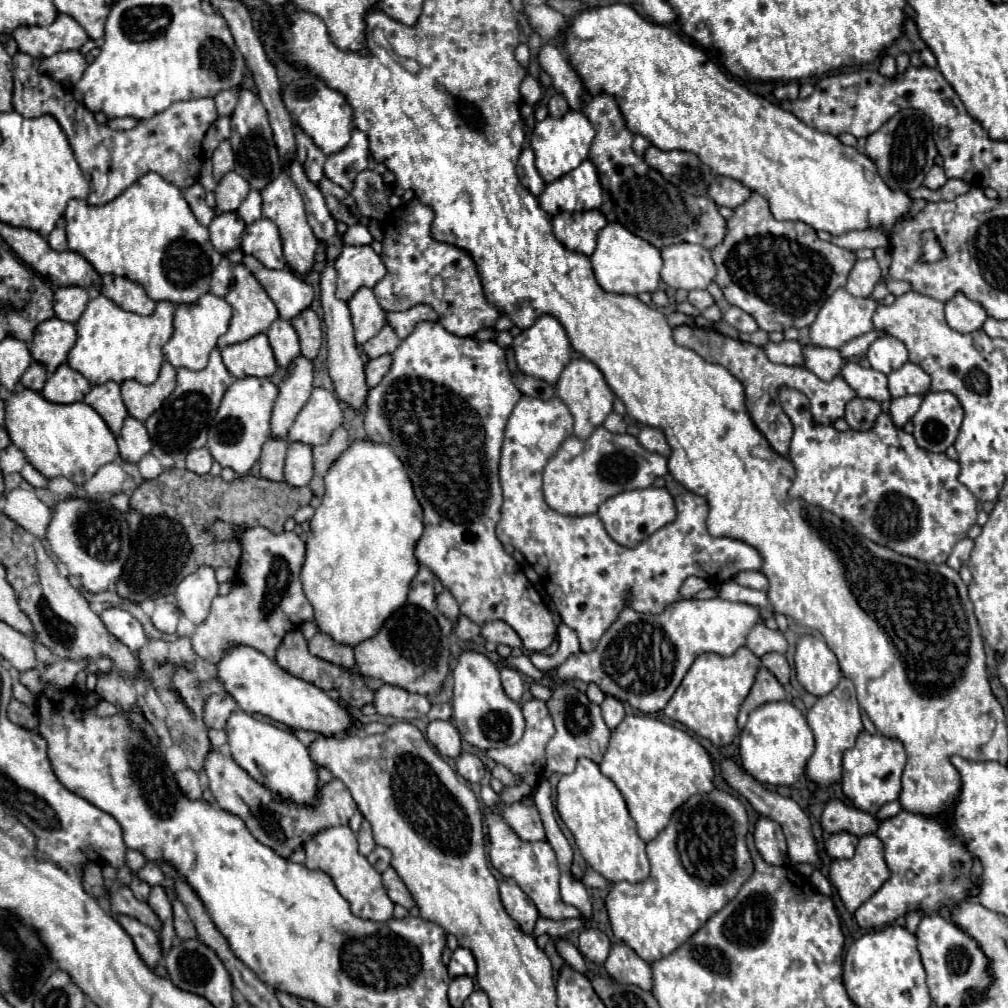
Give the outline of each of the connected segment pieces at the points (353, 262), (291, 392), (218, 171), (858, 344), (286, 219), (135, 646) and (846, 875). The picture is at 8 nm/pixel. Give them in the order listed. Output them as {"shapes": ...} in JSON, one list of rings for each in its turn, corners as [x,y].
{"shapes":[[[[345,246],[335,260],[337,270],[337,296],[339,300],[349,300],[359,288],[373,288],[387,268],[379,254],[371,246]]],[[[299,356],[287,370],[285,380],[279,384],[279,396],[271,414],[271,436],[287,438],[287,432],[299,414],[299,410],[309,400],[313,390],[313,360]]],[[[223,140],[219,144],[219,148],[213,152],[213,176],[215,176],[215,182],[219,182],[219,178],[227,172],[233,170],[233,164],[235,164],[235,156],[233,156],[233,150],[231,150],[231,144],[229,140]]],[[[871,330],[869,334],[863,334],[863,336],[859,336],[859,338],[851,340],[851,342],[847,342],[847,344],[839,350],[841,356],[845,356],[845,358],[851,358],[851,356],[865,356],[865,354],[867,354],[867,348],[879,338],[879,334],[883,334],[883,332]]],[[[281,172],[279,178],[275,178],[271,184],[267,184],[267,188],[261,190],[261,196],[263,196],[263,216],[275,222],[279,228],[285,262],[295,274],[301,274],[301,276],[309,274],[315,264],[315,250],[317,250],[319,240],[313,234],[311,226],[307,224],[307,214],[305,214],[301,192],[295,190],[295,184],[291,182],[291,178],[285,172]]],[[[107,608],[99,612],[99,618],[103,620],[105,628],[119,638],[133,654],[139,652],[139,648],[145,644],[145,634],[141,624],[123,608]]],[[[873,834],[859,838],[859,844],[857,844],[853,858],[833,860],[831,868],[829,868],[829,880],[839,890],[839,896],[841,896],[841,900],[849,912],[855,912],[863,902],[867,902],[883,886],[883,882],[889,876],[891,876],[891,870],[885,862],[885,856],[883,856],[883,842]]]]}

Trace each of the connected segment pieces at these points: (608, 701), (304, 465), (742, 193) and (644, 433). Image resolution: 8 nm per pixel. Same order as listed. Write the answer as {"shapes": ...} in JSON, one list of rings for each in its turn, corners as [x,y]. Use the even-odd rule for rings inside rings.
{"shapes":[[[[605,696],[605,702],[601,704],[601,712],[603,712],[605,724],[607,724],[611,730],[615,730],[615,728],[621,724],[623,716],[625,716],[623,704],[621,704],[617,698],[613,698],[613,696]]],[[[291,442],[285,460],[285,482],[291,486],[307,486],[311,476],[313,476],[311,446]]],[[[717,178],[709,190],[707,190],[709,198],[717,204],[717,206],[727,206],[727,208],[735,208],[739,204],[743,204],[749,196],[751,190],[745,188],[741,182],[733,180],[733,178]]],[[[643,426],[641,432],[639,432],[639,436],[637,436],[637,440],[649,452],[657,452],[657,454],[661,454],[665,458],[669,458],[669,454],[671,454],[671,448],[669,448],[669,444],[665,440],[665,434],[659,428]]]]}

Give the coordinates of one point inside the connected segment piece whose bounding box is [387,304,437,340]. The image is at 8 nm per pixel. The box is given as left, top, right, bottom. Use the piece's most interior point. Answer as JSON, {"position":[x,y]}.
{"position":[403,322]}

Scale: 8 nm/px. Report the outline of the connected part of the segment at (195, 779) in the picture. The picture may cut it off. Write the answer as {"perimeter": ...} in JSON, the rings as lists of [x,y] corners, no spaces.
{"perimeter":[[[181,770],[175,774],[177,784],[181,788],[181,792],[189,798],[189,800],[199,800],[201,798],[201,782],[199,782],[199,774],[193,770]]]}

